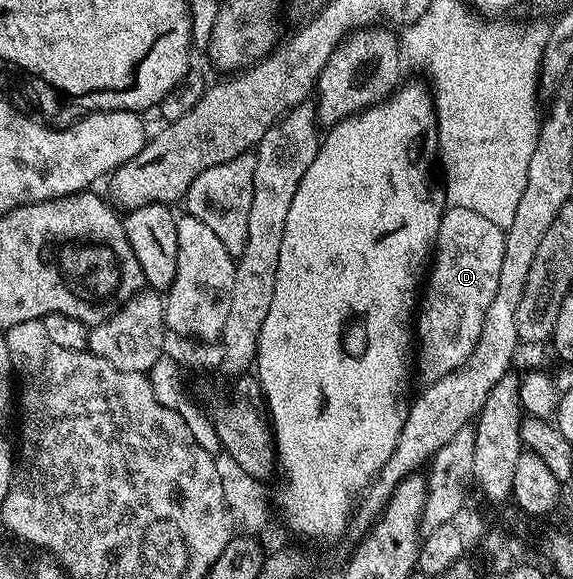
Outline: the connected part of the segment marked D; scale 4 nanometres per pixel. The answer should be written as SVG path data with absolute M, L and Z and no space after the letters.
M450 206L443 213L432 251L432 265L424 282L420 309L416 314L416 358L418 354L418 370L422 373L423 383L435 382L454 370L461 370L477 348L484 324L484 312L488 312L488 304L492 304L492 296L496 296L496 284L500 284L500 264L504 260L505 239L506 235L499 226L492 224L492 220L484 220L484 216L469 208Z

